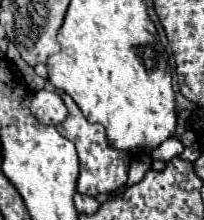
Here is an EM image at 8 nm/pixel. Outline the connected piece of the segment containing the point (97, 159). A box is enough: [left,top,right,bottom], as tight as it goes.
[56,94,133,196]

